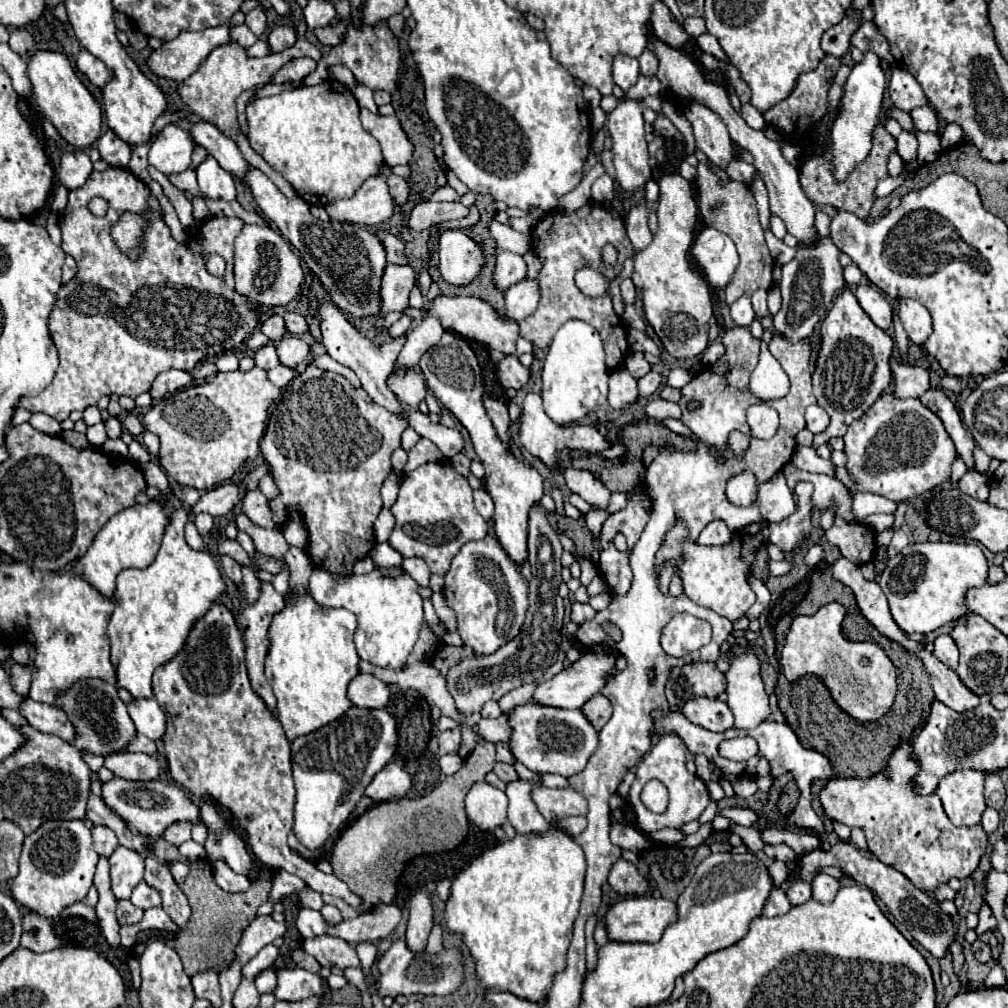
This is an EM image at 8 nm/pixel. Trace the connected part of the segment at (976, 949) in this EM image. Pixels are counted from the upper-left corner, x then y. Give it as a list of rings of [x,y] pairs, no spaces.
[[[976,940],[976,942],[972,944],[972,952],[974,952],[974,956],[976,956],[980,962],[990,962],[990,946],[988,946],[986,942]]]

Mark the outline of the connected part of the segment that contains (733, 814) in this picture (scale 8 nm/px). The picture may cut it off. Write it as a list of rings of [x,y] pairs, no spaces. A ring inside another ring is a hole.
[[[726,808],[726,810],[720,810],[718,815],[726,816],[732,822],[740,824],[740,826],[752,826],[756,822],[756,818],[758,818],[756,812],[748,810],[748,808]]]

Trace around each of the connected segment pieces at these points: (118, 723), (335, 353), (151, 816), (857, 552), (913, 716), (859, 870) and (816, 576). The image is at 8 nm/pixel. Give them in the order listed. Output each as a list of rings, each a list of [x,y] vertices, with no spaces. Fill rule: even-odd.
[[[86,678],[74,682],[70,690],[62,690],[56,694],[54,706],[64,710],[70,718],[70,724],[74,726],[74,740],[70,744],[78,748],[80,752],[94,754],[94,756],[112,756],[120,754],[130,746],[130,742],[136,738],[136,728],[128,716],[126,704],[118,698],[118,690],[110,682],[102,682],[100,678]]]
[[[322,302],[320,318],[322,318],[322,322],[320,322],[322,342],[324,342],[324,346],[326,346],[326,352],[328,352],[336,362],[340,362],[340,364],[344,364],[344,366],[348,366],[348,368],[352,368],[352,370],[356,372],[356,376],[362,380],[362,388],[368,392],[368,396],[370,396],[376,404],[384,406],[384,408],[386,408],[388,412],[392,412],[392,414],[402,412],[404,408],[402,408],[400,402],[396,400],[394,392],[388,390],[386,378],[394,372],[396,356],[398,356],[398,352],[402,350],[408,334],[402,334],[402,336],[398,336],[396,340],[392,340],[392,342],[388,342],[388,344],[374,346],[368,338],[364,338],[364,336],[344,318],[344,314],[342,314],[336,306],[332,306],[332,304],[328,304],[328,302]]]
[[[114,778],[114,780],[110,780],[102,786],[102,796],[140,834],[146,834],[146,836],[152,836],[152,838],[162,836],[164,830],[174,822],[192,822],[192,824],[202,822],[200,808],[196,806],[196,802],[192,802],[190,796],[180,786],[166,784],[166,782],[160,782],[160,780],[130,782],[130,780],[124,780],[124,778]]]
[[[836,518],[832,528],[826,530],[826,540],[834,544],[842,556],[858,566],[870,562],[876,552],[876,536],[862,522],[846,522],[842,518]]]
[[[860,614],[860,620],[844,620],[844,636],[854,642],[856,640],[870,640],[870,642],[878,644],[888,654],[888,658],[896,668],[898,676],[896,700],[894,700],[892,710],[884,718],[880,718],[878,722],[864,724],[864,722],[850,718],[848,714],[842,714],[838,710],[840,706],[832,700],[828,688],[816,676],[806,676],[806,678],[800,678],[798,682],[794,682],[792,704],[790,704],[790,694],[784,694],[784,682],[778,682],[776,696],[778,696],[778,706],[786,716],[786,722],[794,730],[798,730],[798,722],[800,722],[800,728],[802,728],[806,740],[810,742],[810,746],[814,750],[818,750],[820,754],[824,754],[826,758],[830,758],[834,770],[840,776],[844,776],[844,778],[872,778],[874,774],[878,774],[886,768],[886,762],[888,762],[890,754],[894,752],[894,748],[902,740],[912,742],[914,730],[924,726],[926,714],[930,714],[930,706],[934,702],[934,690],[930,686],[930,678],[924,670],[922,660],[908,654],[902,646],[898,646],[898,644],[894,646],[894,642],[890,638],[882,636],[862,614]]]
[[[838,842],[832,846],[832,850],[814,850],[814,852],[808,852],[804,854],[800,860],[798,860],[798,866],[800,866],[800,878],[798,880],[806,880],[806,882],[812,882],[812,878],[816,876],[816,870],[824,868],[824,866],[838,866],[842,868],[844,872],[848,872],[860,886],[866,886],[870,888],[872,892],[876,892],[880,896],[880,900],[888,906],[888,910],[894,914],[894,918],[898,922],[902,922],[910,934],[914,936],[914,940],[918,944],[922,944],[932,956],[936,958],[944,958],[946,952],[950,950],[952,942],[956,940],[958,936],[958,928],[954,924],[954,920],[944,914],[938,906],[938,902],[926,894],[924,890],[918,890],[902,872],[898,872],[896,868],[892,866],[886,866],[882,864],[878,858],[870,856],[870,854],[864,854],[862,850],[858,850],[854,844],[850,842]]]
[[[816,570],[812,574],[808,594],[796,606],[796,610],[790,616],[786,616],[786,620],[792,620],[794,616],[802,616],[802,614],[804,616],[814,616],[822,606],[826,606],[830,602],[842,602],[848,610],[846,612],[848,616],[852,616],[852,612],[856,610],[856,598],[854,598],[852,590],[846,588],[844,584],[840,584],[838,580],[834,580],[830,570]]]

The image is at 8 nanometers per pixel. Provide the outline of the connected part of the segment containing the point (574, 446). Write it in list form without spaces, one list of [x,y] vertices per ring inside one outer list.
[[[530,392],[522,404],[522,418],[520,418],[520,442],[522,446],[536,458],[540,458],[550,470],[562,472],[562,458],[560,452],[564,448],[568,450],[584,450],[584,452],[600,452],[608,448],[606,438],[596,430],[596,426],[588,426],[588,424],[570,424],[570,426],[558,426],[554,424],[544,408],[542,408],[542,398],[540,394]]]

